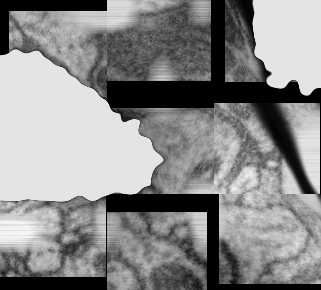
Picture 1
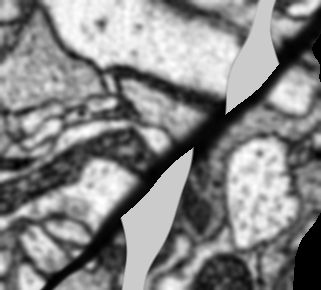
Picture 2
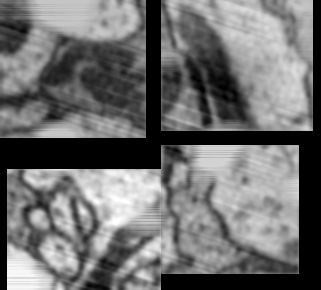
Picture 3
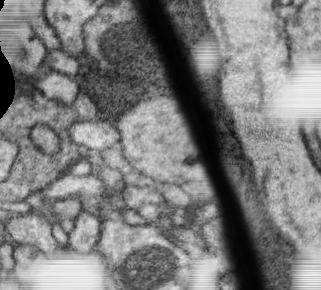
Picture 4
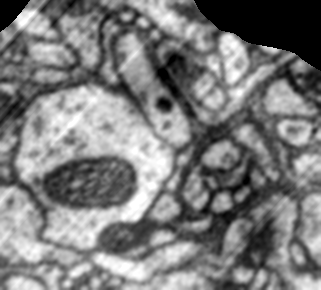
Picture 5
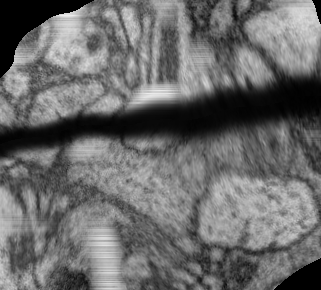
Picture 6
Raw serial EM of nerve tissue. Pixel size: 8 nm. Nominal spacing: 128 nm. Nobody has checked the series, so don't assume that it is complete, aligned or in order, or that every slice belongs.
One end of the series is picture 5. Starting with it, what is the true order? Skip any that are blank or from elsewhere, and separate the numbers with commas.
5, 6, 2, 3, 1, 4

